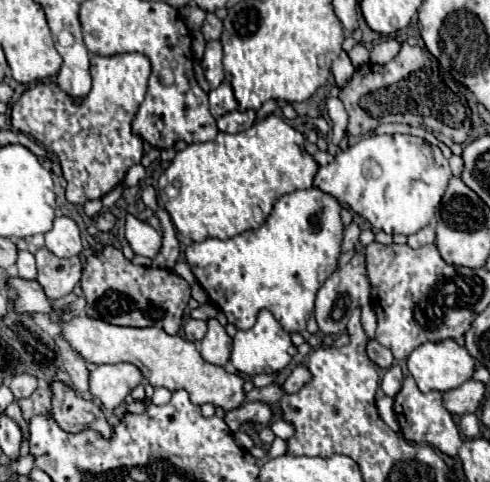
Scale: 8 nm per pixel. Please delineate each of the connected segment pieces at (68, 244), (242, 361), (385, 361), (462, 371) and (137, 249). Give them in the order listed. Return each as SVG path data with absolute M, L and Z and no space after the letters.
M68 217L54 219L54 227L46 233L44 247L56 257L74 257L82 251L82 239L78 225Z
M264 309L264 311L260 311L258 321L252 329L236 333L230 363L236 367L238 373L254 377L258 373L280 373L280 371L284 371L296 353L298 353L298 349L294 347L290 333L286 333L282 329L282 325L272 317L272 313Z
M368 339L368 343L366 343L366 353L368 353L368 357L370 357L378 367L382 367L382 369L392 367L392 363L394 363L392 353L390 353L386 347L382 347L378 341L374 341L374 339Z
M444 339L444 341L438 341L438 343L424 343L424 345L416 347L408 357L408 371L414 377L414 381L416 381L416 385L422 393L428 393L432 389L444 393L444 391L460 387L464 381L468 381L472 377L474 359L456 341Z
M132 215L126 217L126 239L128 239L128 243L136 255L144 255L150 259L156 257L156 253L162 245L160 231L152 229L148 223L138 221Z

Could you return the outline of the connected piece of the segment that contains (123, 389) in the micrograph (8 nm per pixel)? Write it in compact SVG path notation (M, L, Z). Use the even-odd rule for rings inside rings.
M116 363L116 365L98 365L90 373L90 393L96 397L104 409L114 411L120 407L124 397L142 383L142 373L132 363Z

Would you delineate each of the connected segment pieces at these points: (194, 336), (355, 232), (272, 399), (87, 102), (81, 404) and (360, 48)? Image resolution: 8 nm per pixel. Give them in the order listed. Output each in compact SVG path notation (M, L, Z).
M188 319L184 325L186 331L186 339L192 343L198 343L204 339L206 335L206 321L196 321L196 319Z
M352 223L346 231L344 231L344 239L342 239L342 251L350 251L356 247L358 243L358 235L360 235L360 229L356 223Z
M268 385L268 387L254 387L248 395L246 395L246 401L254 403L254 401L262 401L262 403L278 403L280 397L282 397L282 389L278 385Z
M124 53L124 55L114 55L114 57L98 57L98 55L94 55L94 57L90 59L90 75L92 75L92 91L88 93L88 97L83 99L80 104L75 104L74 100L68 94L64 93L56 83L38 83L36 87L24 91L24 95L12 105L12 117L10 117L14 129L18 129L18 131L22 131L22 133L26 133L26 135L30 135L30 137L34 137L34 139L36 139L38 143L42 143L46 149L50 149L50 151L56 153L56 157L60 159L60 165L62 165L64 179L66 179L66 183L68 183L68 187L66 187L66 199L68 199L70 203L74 203L74 205L84 205L84 203L90 201L90 199L102 199L104 195L108 195L114 187L118 187L118 185L122 183L126 171L128 171L132 165L140 163L140 159L142 159L142 155L144 155L144 143L142 143L142 139L132 131L132 121L134 121L134 117L136 117L136 113L138 113L138 107L140 107L140 103L144 101L144 95L146 95L148 77L150 77L150 61L148 61L148 57L142 55L142 53Z
M64 383L50 385L52 397L52 417L58 421L58 427L66 433L80 433L86 429L94 429L100 437L110 439L112 427L106 423L102 409L94 401L84 401L74 389Z
M360 43L348 55L350 55L350 61L352 61L354 67L360 67L362 63L368 61L368 49L364 45L360 45Z

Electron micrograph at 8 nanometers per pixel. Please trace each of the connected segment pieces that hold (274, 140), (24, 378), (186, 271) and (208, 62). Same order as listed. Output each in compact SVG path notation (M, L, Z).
M268 115L252 129L238 135L220 133L212 143L192 143L176 153L166 177L180 181L180 195L164 203L180 235L192 241L206 237L230 239L260 227L272 211L272 203L286 193L310 189L316 161L304 151L304 137L276 115Z
M18 373L12 377L10 381L10 391L14 393L16 399L24 399L24 397L30 397L34 393L38 385L38 379L30 373Z
M178 261L173 268L173 271L185 279L191 286L196 285L198 282L192 273L189 265L185 261Z
M210 41L206 45L206 53L202 59L206 81L212 89L216 89L224 81L224 67L222 67L222 45L220 41Z

